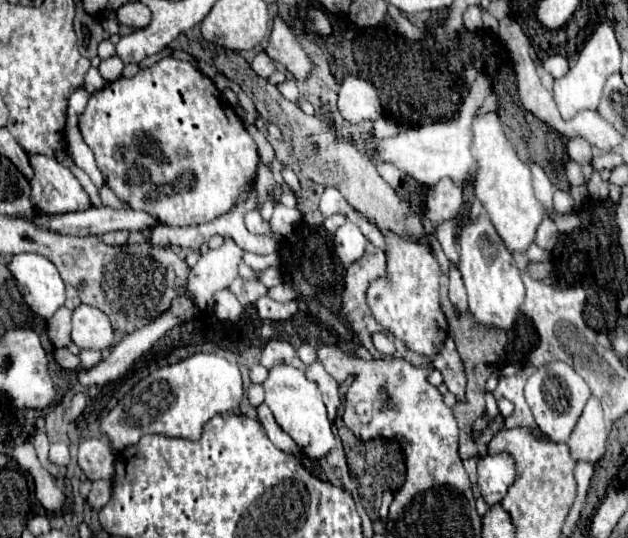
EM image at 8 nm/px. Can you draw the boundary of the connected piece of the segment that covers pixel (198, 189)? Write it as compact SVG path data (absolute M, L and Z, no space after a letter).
M174 57L140 69L134 77L122 75L94 91L78 119L78 127L86 145L96 155L96 165L102 171L104 183L116 197L132 209L144 209L160 217L160 223L166 225L188 227L214 221L236 203L238 193L248 189L256 177L258 151L242 119L234 113L232 105L210 77L192 63Z

